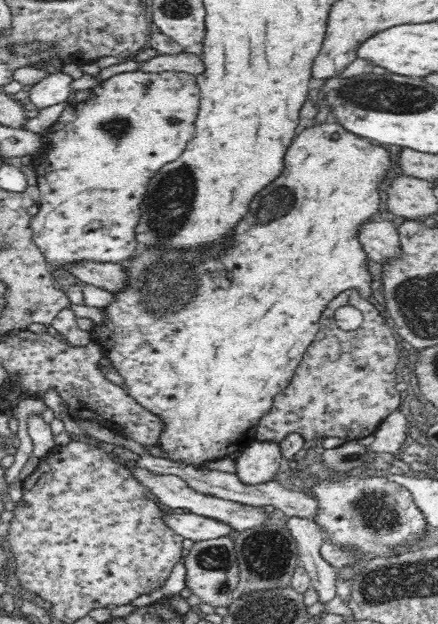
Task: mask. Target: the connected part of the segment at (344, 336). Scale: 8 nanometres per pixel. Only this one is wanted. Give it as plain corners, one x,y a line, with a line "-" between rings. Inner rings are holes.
357,289
338,294
321,316
321,330
315,342
303,356
301,366
289,386
273,399
271,410
259,420
256,440
276,442
289,434
299,434
304,440
337,437
355,441
373,435
378,426
394,410
400,408
400,393
396,390
397,362
408,357
398,350
395,331
390,328
377,308
363,298
-
341,306
354,306
363,314
363,324
357,330
341,330
333,318

